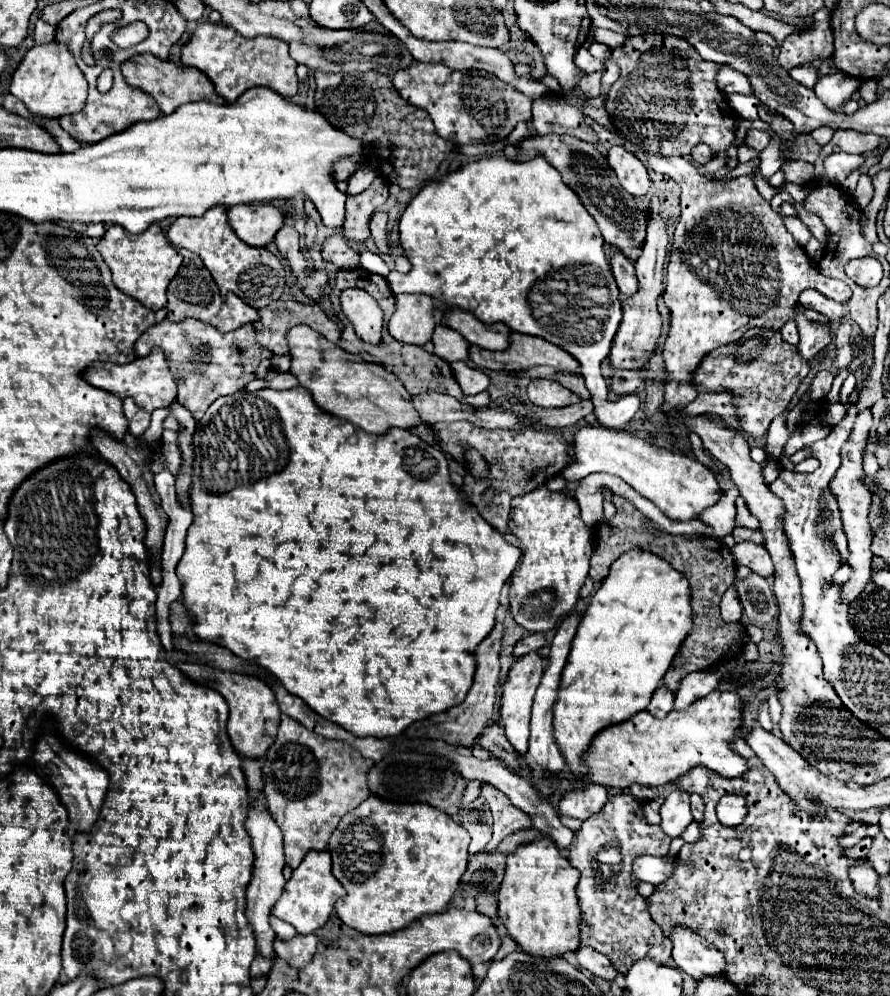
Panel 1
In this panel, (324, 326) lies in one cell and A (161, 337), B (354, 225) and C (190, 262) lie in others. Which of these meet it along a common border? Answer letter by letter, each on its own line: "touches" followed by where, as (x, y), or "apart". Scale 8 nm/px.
A: touches (259, 342)
B: apart
C: touches (259, 317)

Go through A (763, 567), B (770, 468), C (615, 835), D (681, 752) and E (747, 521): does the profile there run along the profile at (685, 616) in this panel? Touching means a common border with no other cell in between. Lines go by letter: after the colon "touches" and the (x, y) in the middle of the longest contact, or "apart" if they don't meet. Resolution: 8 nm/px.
A: apart
B: apart
C: touches (598, 811)
D: touches (590, 747)
E: apart

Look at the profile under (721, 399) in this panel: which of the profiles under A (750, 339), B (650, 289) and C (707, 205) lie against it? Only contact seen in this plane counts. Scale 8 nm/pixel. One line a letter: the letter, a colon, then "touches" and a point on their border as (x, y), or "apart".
A: touches (732, 403)
B: apart
C: touches (690, 402)

